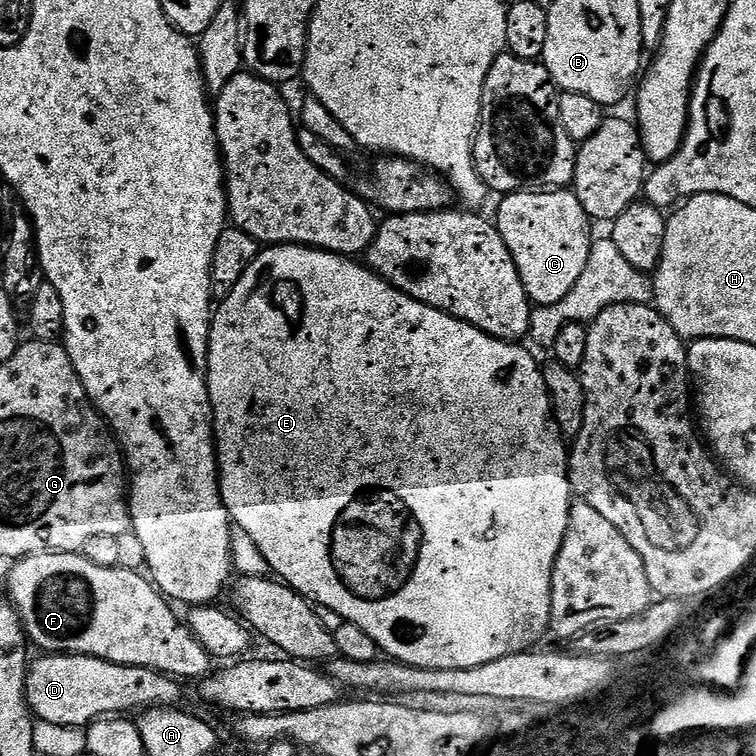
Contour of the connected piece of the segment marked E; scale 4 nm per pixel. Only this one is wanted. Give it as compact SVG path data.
M274 244L274 245L271 245L271 246L264 246L264 247L261 247L261 250L260 250L260 253L258 253L258 254L257 254L257 255L256 255L256 257L255 257L255 258L254 258L254 262L250 262L250 266L249 266L249 267L248 267L248 269L247 269L247 270L246 270L246 274L242 274L242 278L238 278L238 286L234 286L234 290L233 290L233 291L232 291L232 292L231 292L231 293L230 293L230 295L228 295L228 297L227 297L227 298L226 298L226 299L224 299L224 300L222 300L222 301L219 301L219 304L218 304L218 307L217 307L217 308L216 308L216 309L215 309L215 311L213 311L213 314L212 314L212 329L211 329L211 330L210 330L210 334L209 334L209 335L208 335L208 393L209 393L209 394L210 394L210 402L211 402L211 403L212 403L212 427L213 427L213 429L214 429L214 431L215 431L215 433L216 433L216 467L217 467L217 468L219 468L219 470L220 470L220 497L221 497L221 498L222 498L222 502L223 502L223 503L224 503L224 505L225 505L225 506L226 506L226 510L227 510L227 511L228 511L228 518L229 518L229 520L231 520L231 521L232 521L232 523L233 523L233 525L235 525L235 527L236 527L236 528L237 528L237 529L239 529L239 531L240 531L240 528L241 528L241 530L242 530L242 531L244 531L244 532L245 532L245 534L246 534L246 535L248 535L248 540L249 540L249 542L250 542L250 543L252 543L252 544L253 544L253 546L254 546L254 547L256 547L256 548L257 548L257 550L258 550L258 551L260 551L260 556L261 556L261 558L262 558L262 559L264 559L264 560L265 560L265 562L266 562L266 563L268 563L268 564L269 564L269 566L270 566L270 567L272 567L272 568L273 568L273 570L274 570L274 571L276 571L276 572L277 572L277 573L276 573L276 572L273 572L273 573L275 573L275 575L276 575L276 576L277 576L277 577L279 577L279 579L280 579L280 580L281 580L281 581L283 581L283 583L285 583L285 584L287 584L287 585L288 585L288 587L289 587L289 588L292 588L292 589L293 589L293 590L294 590L294 591L295 591L295 592L297 592L297 593L298 593L298 595L300 595L300 596L302 596L302 597L304 597L304 599L305 599L305 600L307 600L307 601L309 601L309 602L311 602L311 603L312 603L312 604L313 604L313 605L317 605L317 604L321 604L321 605L322 605L322 606L328 606L328 607L329 607L329 608L331 608L331 610L334 610L334 612L335 612L335 613L337 613L337 614L340 614L340 615L341 615L341 617L342 617L342 619L343 619L343 620L344 620L344 621L345 621L345 622L347 622L347 623L349 623L349 624L353 624L353 625L354 625L354 626L358 626L358 627L359 627L359 628L360 628L360 629L362 629L362 630L366 630L366 634L370 634L370 638L374 638L374 642L375 642L375 643L376 643L376 644L377 644L377 646L379 646L379 648L380 648L380 650L381 650L381 653L383 653L383 655L384 655L384 656L385 656L385 657L388 657L388 658L391 658L391 659L392 659L392 660L393 660L393 661L395 661L395 663L397 663L397 664L409 664L409 665L410 665L410 666L414 666L414 667L415 667L415 668L437 668L437 669L438 669L438 670L462 670L462 669L463 669L463 668L473 668L473 667L474 667L474 666L482 666L482 665L483 665L483 664L485 664L485 663L486 663L486 662L498 662L498 658L506 658L506 657L507 657L507 656L509 656L509 655L510 655L510 654L518 654L518 653L519 653L519 652L527 652L527 651L529 651L529 650L532 650L532 649L535 649L535 648L536 648L536 647L537 647L537 645L539 645L539 644L536 644L536 643L538 643L538 642L539 642L539 640L540 640L540 639L542 639L542 638L543 638L543 636L544 636L544 635L545 635L545 636L546 636L546 637L547 637L547 636L548 636L548 635L549 635L549 632L550 632L550 625L551 625L551 622L552 622L552 615L551 615L551 614L550 614L550 594L551 594L551 593L552 593L552 571L553 571L553 570L554 570L554 562L555 562L555 561L556 561L556 559L557 559L557 558L558 558L558 550L562 550L562 538L564 538L564 537L565 537L565 532L566 532L566 526L567 526L567 525L568 525L568 519L569 519L569 518L570 518L570 510L571 510L571 509L572 509L572 505L573 505L573 503L574 503L574 493L573 493L573 490L572 490L572 478L571 478L571 476L569 476L569 474L568 474L568 462L569 462L569 459L570 459L570 448L569 448L569 445L568 445L568 444L567 444L567 443L566 443L566 441L565 441L565 438L564 438L564 436L563 436L563 434L561 434L561 432L560 432L560 427L559 427L559 426L558 426L558 422L557 422L557 421L556 421L556 419L555 419L555 418L554 418L554 414L553 414L553 413L552 413L552 403L551 403L551 402L550 402L550 394L549 394L549 393L548 393L548 391L547 391L547 390L546 390L546 382L545 382L545 381L544 381L544 370L543 370L543 367L542 367L542 364L541 364L541 361L539 361L539 362L538 362L538 361L536 361L536 360L535 360L535 358L534 358L534 357L532 357L532 356L531 356L531 354L530 354L530 353L528 353L528 352L527 352L527 350L526 350L526 349L524 349L524 348L523 348L523 347L524 347L524 346L525 346L525 345L524 345L524 344L523 344L523 343L520 343L520 342L509 342L509 341L506 341L506 340L499 340L499 339L498 339L498 338L494 338L494 337L493 337L493 336L491 336L491 335L490 335L490 334L486 334L486 333L485 333L485 332L483 332L483 331L482 331L482 330L478 330L478 329L477 329L477 328L475 328L475 327L474 327L474 326L470 326L470 325L469 325L469 324L467 324L467 323L466 323L466 322L462 322L462 321L461 321L461 320L459 320L459 319L458 319L458 318L454 318L454 317L453 317L453 316L451 316L451 315L450 315L450 314L446 314L446 313L445 313L445 312L443 312L443 311L442 311L442 310L438 310L438 309L437 309L437 308L431 308L431 307L430 307L430 306L426 306L426 305L425 305L425 304L423 304L423 303L422 303L422 302L418 302L418 301L417 301L417 300L415 300L415 299L414 299L414 298L410 298L410 297L409 297L409 296L407 296L407 295L406 295L406 294L402 294L402 290L398 290L398 289L397 289L397 288L395 288L395 286L393 286L393 284L391 284L391 283L390 283L390 282L386 282L386 281L385 281L385 280L383 280L383 279L382 279L382 277L381 277L381 276L379 276L379 275L378 275L378 274L377 274L377 273L376 273L376 272L373 272L373 271L372 271L372 269L371 269L371 268L369 268L369 267L367 267L367 266L365 266L365 265L364 265L364 264L363 264L363 263L360 263L360 264L361 264L361 265L360 265L360 264L356 264L356 263L360 263L360 262L357 262L357 261L356 261L356 260L355 260L355 259L352 259L352 258L349 258L349 257L347 257L347 256L339 256L339 255L338 255L338 254L334 254L334 253L333 253L333 252L327 252L327 251L326 251L326 250L322 250L322 249L321 249L321 248L307 248L307 246L306 246L306 245L304 245L304 244Z

